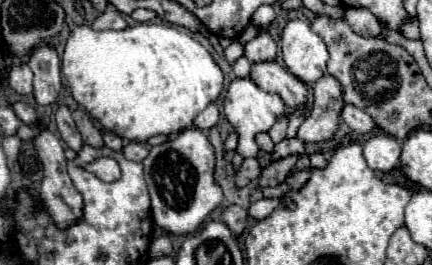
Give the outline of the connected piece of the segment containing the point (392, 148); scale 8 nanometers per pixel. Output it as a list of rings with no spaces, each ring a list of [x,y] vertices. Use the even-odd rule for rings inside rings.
[[[388,134],[372,136],[364,144],[364,158],[368,166],[380,172],[390,172],[392,168],[398,167],[400,152],[402,152],[402,144],[394,136],[388,136]]]

